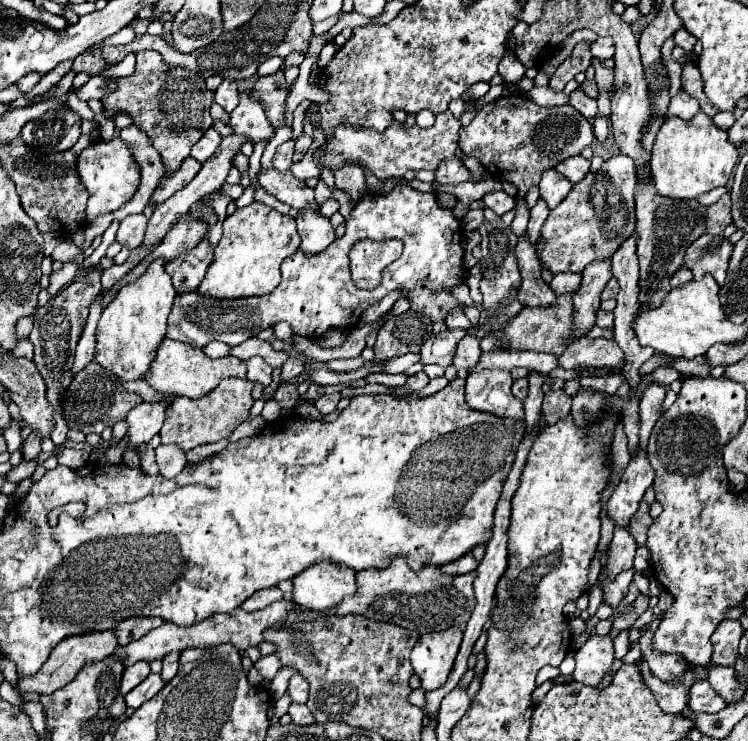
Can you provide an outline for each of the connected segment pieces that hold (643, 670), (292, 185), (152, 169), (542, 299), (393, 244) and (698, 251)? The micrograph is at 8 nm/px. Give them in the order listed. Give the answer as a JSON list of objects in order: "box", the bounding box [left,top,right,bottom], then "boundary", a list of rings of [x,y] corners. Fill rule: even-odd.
[{"box":[636,660,708,714],"boundary":[[[644,660],[636,662],[636,668],[642,674],[644,686],[654,694],[656,702],[660,704],[660,708],[668,714],[680,714],[686,704],[688,704],[688,694],[690,694],[690,686],[696,680],[706,680],[708,678],[708,668],[704,666],[690,666],[674,684],[662,682],[660,678],[654,678],[648,664],[644,664]]]},{"box":[258,168,320,210],"boundary":[[[274,168],[268,170],[258,170],[258,184],[272,194],[274,198],[278,198],[280,202],[302,210],[302,208],[320,208],[314,200],[314,190],[308,188],[304,182],[296,180],[292,176],[292,172],[278,172]]]},{"box":[114,126,166,222],"boundary":[[[136,126],[124,128],[124,140],[126,140],[126,144],[132,144],[132,152],[136,156],[136,162],[140,164],[142,178],[140,178],[140,186],[136,190],[136,196],[128,204],[124,204],[122,208],[118,208],[114,212],[118,222],[124,220],[128,214],[144,212],[144,208],[146,208],[158,180],[166,172],[166,166],[164,166],[160,154],[154,150],[154,146],[148,144],[148,138],[140,128],[136,128]]]},{"box":[514,234,556,308],"boundary":[[[528,234],[518,236],[518,244],[516,244],[514,252],[516,252],[516,260],[520,266],[520,274],[522,274],[520,300],[524,300],[524,304],[530,308],[554,304],[556,294],[540,276],[542,266],[536,256],[536,244],[530,242]]]},{"box":[348,240,402,290],"boundary":[[[360,240],[348,252],[352,282],[358,288],[372,290],[382,280],[382,270],[402,252],[402,240]]]},{"box":[684,234,732,286],"boundary":[[[702,234],[698,240],[694,240],[688,246],[684,254],[684,264],[694,272],[694,278],[712,274],[718,286],[722,286],[726,278],[730,254],[732,254],[732,244],[724,236]]]}]

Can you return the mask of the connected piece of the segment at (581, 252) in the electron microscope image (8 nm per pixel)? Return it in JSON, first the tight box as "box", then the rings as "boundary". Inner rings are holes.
{"box":[540,156,636,272],"boundary":[[[612,156],[604,162],[604,172],[588,172],[584,180],[572,186],[568,196],[550,210],[542,226],[544,248],[540,254],[542,264],[552,272],[584,272],[594,260],[612,258],[612,254],[626,242],[636,228],[634,216],[634,184],[636,170],[628,156]]]}

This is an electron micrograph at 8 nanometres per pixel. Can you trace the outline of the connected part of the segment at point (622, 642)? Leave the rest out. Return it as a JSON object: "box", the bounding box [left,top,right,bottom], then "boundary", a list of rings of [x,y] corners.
{"box":[613,629,628,660],"boundary":[[[624,629],[624,632],[618,634],[618,638],[613,641],[614,643],[614,656],[620,660],[626,652],[628,652],[628,629]]]}

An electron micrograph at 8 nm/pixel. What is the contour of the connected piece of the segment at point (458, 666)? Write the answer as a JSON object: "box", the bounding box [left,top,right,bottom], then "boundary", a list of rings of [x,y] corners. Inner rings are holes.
{"box":[424,434,534,716],"boundary":[[[526,434],[524,440],[522,440],[522,444],[520,444],[520,448],[518,448],[518,454],[516,454],[516,460],[514,460],[512,472],[510,472],[510,476],[508,476],[508,480],[506,480],[506,484],[504,484],[504,490],[502,490],[502,496],[500,496],[500,500],[498,500],[498,508],[496,508],[496,514],[494,514],[494,536],[492,536],[492,540],[490,540],[488,546],[486,546],[486,556],[484,556],[484,560],[482,560],[482,564],[478,564],[478,570],[476,570],[476,574],[478,574],[476,580],[474,580],[474,590],[476,590],[476,608],[474,608],[474,612],[472,612],[472,618],[470,618],[468,624],[466,624],[464,640],[462,640],[460,652],[458,652],[458,656],[456,656],[456,662],[454,662],[454,666],[452,666],[452,672],[450,672],[446,684],[444,684],[442,688],[436,688],[436,690],[426,692],[426,706],[424,706],[424,714],[426,714],[426,716],[432,716],[434,712],[438,712],[444,694],[450,692],[450,690],[460,682],[460,678],[464,676],[464,672],[468,670],[466,660],[468,660],[468,656],[472,654],[474,642],[478,640],[484,622],[490,618],[490,610],[492,610],[492,606],[494,606],[494,590],[496,590],[498,578],[500,578],[500,576],[504,574],[504,570],[506,570],[506,556],[508,556],[508,550],[506,550],[508,534],[506,534],[506,532],[508,532],[508,526],[510,526],[510,500],[512,500],[514,492],[518,490],[520,476],[522,476],[522,468],[524,468],[524,464],[526,464],[526,456],[528,456],[528,450],[530,450],[532,442],[534,442],[534,436]]]}

